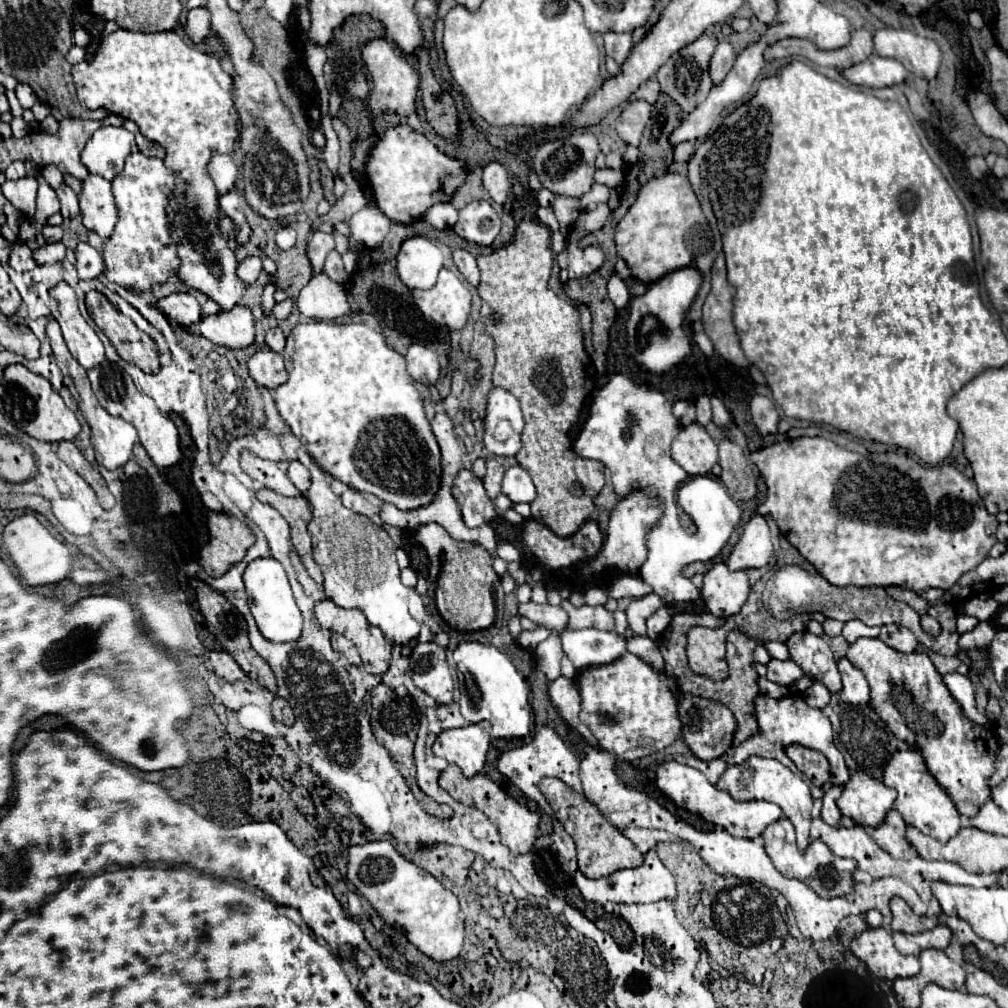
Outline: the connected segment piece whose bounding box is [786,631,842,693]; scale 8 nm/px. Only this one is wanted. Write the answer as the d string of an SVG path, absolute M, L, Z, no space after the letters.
M808 631L794 633L786 645L792 659L806 671L806 675L810 675L814 681L822 681L830 693L840 693L840 671L836 669L836 659L822 637L816 637Z

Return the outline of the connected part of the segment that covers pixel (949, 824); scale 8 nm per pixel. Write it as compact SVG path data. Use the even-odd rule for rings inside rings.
M900 751L894 753L888 765L884 767L884 783L896 789L896 811L904 817L908 825L914 825L924 835L934 837L940 843L948 843L960 831L960 815L952 803L952 799L942 791L936 779L928 773L920 751Z

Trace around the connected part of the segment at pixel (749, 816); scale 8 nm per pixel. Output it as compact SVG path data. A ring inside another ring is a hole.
M666 761L656 769L656 787L664 795L668 795L680 809L686 809L686 811L690 811L694 815L700 815L700 817L704 817L706 821L710 821L714 825L722 825L734 837L754 839L754 837L762 835L766 825L770 825L772 821L782 817L782 811L780 811L778 805L768 803L768 801L738 803L726 791L716 789L704 777L704 773L700 773L698 769L694 769L690 765L682 765L678 761Z

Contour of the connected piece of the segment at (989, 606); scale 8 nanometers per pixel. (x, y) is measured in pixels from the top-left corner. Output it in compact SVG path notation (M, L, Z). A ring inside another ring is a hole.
M974 597L974 599L970 599L970 601L964 605L964 609L966 609L966 615L978 617L980 621L988 621L988 619L990 619L990 617L996 613L996 609L998 609L998 603L996 603L994 599L982 601L982 599Z

